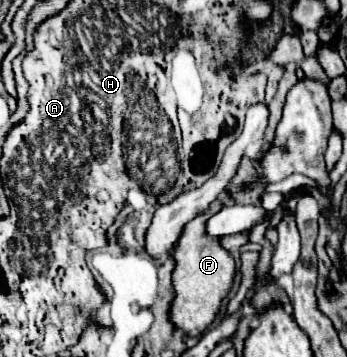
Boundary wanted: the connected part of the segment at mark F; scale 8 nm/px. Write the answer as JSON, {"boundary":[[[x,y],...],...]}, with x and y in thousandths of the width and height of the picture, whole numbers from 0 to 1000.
{"boundary":[[[617,560],[588,599],[565,605],[553,622],[530,633],[530,650],[501,695],[507,756],[496,768],[496,796],[507,812],[507,835],[496,846],[490,891],[507,908],[507,919],[542,930],[548,941],[582,936],[622,896],[640,840],[663,818],[680,773],[680,728],[669,723],[669,711],[651,695],[640,695],[634,667],[594,655],[594,616],[622,594],[634,594],[640,583],[646,566]]]}

